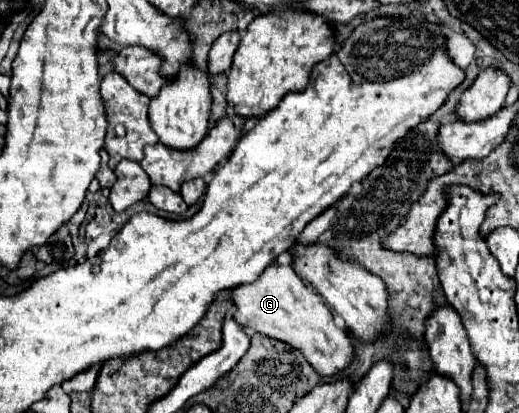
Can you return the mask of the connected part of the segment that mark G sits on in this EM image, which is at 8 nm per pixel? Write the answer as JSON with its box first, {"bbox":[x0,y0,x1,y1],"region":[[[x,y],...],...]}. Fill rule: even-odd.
{"bbox":[232,265,354,377],"region":[[[270,265],[258,281],[234,289],[232,301],[236,305],[234,319],[244,329],[268,335],[298,349],[322,377],[332,377],[344,371],[354,359],[354,345],[348,333],[338,325],[338,321],[334,321],[334,315],[322,297],[306,287],[290,265]]]}

